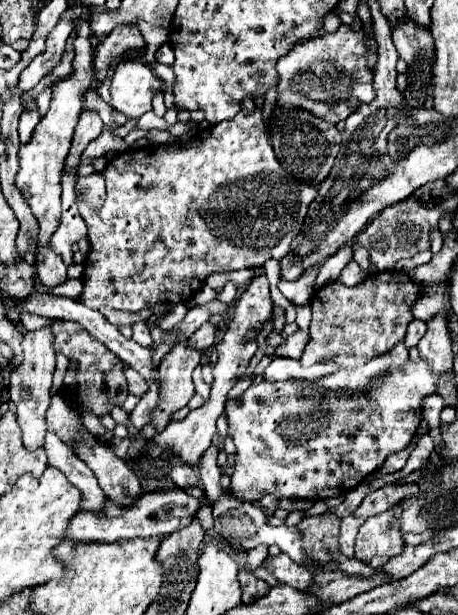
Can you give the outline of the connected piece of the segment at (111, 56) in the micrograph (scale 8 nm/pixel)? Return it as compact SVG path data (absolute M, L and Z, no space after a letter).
M121 25L121 29L115 29L105 41L101 41L95 47L93 53L95 81L101 85L107 79L107 71L117 57L123 57L133 49L145 49L145 47L147 47L145 39L141 37L139 29L133 29L133 25Z

